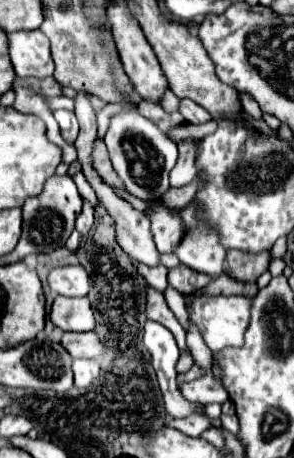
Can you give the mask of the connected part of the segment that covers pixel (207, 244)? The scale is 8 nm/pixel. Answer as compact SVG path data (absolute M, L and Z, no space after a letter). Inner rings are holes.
M195 201L187 203L183 209L177 209L177 215L185 225L185 235L173 253L187 267L217 277L225 269L227 255L227 249L219 241L219 233L205 227L205 223L197 219L199 205Z

